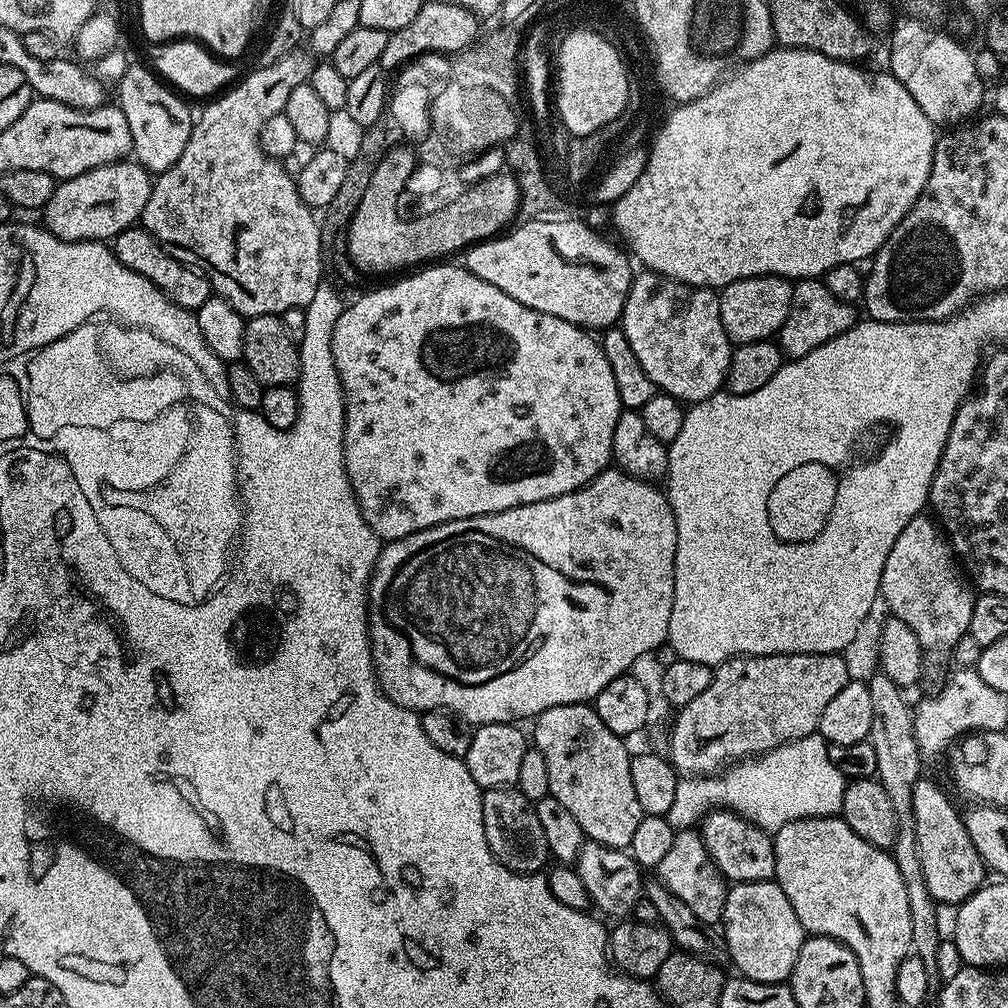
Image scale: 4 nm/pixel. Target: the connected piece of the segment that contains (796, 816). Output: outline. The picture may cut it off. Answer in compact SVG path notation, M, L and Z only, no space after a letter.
M815 731L806 738L763 752L761 756L741 760L719 774L684 776L678 782L678 794L674 794L674 803L666 817L669 826L688 830L705 814L727 810L737 812L763 832L774 834L786 826L786 822L837 815L842 806L846 778L842 770L830 762L828 745L819 731Z

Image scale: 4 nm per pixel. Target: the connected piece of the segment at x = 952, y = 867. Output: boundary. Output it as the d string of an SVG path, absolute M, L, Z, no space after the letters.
M921 778L916 781L912 794L912 817L926 890L930 890L933 900L941 905L958 906L973 896L986 880L984 861L970 842L961 809L952 805L947 794L934 781Z

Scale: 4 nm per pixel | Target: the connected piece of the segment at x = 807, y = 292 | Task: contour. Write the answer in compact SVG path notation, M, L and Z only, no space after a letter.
M805 278L795 281L792 286L790 314L786 314L786 322L782 322L778 333L781 353L797 360L810 354L810 350L818 350L818 346L830 342L830 338L838 338L838 334L850 330L857 323L856 311L853 305L834 298L834 294L826 290L823 279Z

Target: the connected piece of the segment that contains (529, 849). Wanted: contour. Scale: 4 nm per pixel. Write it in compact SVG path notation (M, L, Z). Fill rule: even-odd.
M518 787L490 788L484 792L482 826L486 830L488 848L512 872L536 874L549 863L546 833L542 830L542 822L538 822L536 805L526 799Z

